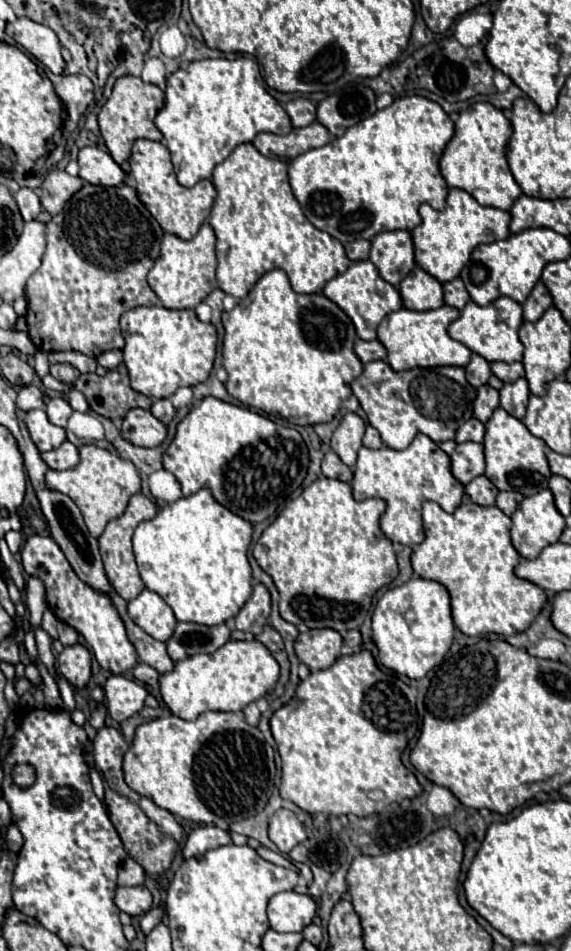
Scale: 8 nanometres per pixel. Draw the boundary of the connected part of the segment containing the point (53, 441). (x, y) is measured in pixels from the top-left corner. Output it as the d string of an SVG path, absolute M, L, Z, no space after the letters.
M42 409L28 411L24 421L26 421L26 427L30 431L32 441L36 443L36 447L42 453L50 451L50 449L56 449L66 441L66 431L62 427L58 427L58 425L52 425L48 421L46 411L42 411Z

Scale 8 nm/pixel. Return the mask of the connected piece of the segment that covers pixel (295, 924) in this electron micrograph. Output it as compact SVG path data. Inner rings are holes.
M282 891L274 895L268 903L268 919L274 931L302 931L312 923L316 915L316 903L310 895L300 895L296 891Z

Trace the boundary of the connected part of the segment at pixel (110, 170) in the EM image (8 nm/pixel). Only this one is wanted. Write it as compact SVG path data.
M98 147L80 149L78 165L80 165L78 175L86 183L116 187L116 185L120 185L124 181L124 171L120 169L120 165L110 157L108 151L102 151Z

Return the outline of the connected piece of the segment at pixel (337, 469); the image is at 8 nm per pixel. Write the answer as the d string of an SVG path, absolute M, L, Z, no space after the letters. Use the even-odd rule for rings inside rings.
M332 449L326 453L326 457L324 457L324 461L322 461L322 473L324 473L326 477L340 479L340 481L346 481L346 483L350 483L352 477L354 477L352 469L350 469L348 465L344 465L344 463L340 461L340 457L338 457Z

